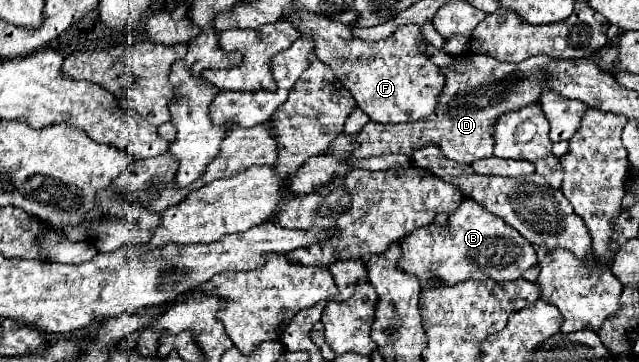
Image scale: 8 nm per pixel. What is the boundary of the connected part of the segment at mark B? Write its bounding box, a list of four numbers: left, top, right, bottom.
[401,198,537,286]

